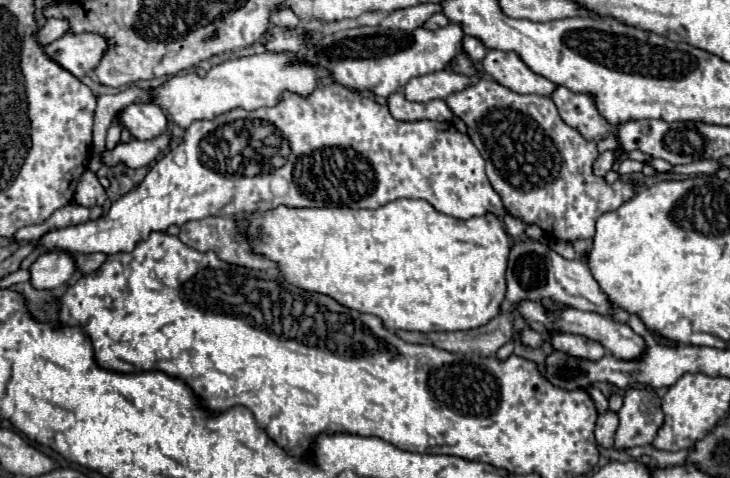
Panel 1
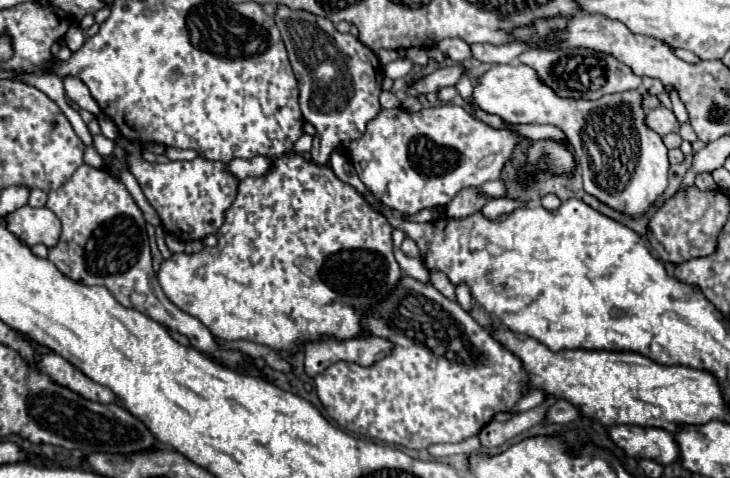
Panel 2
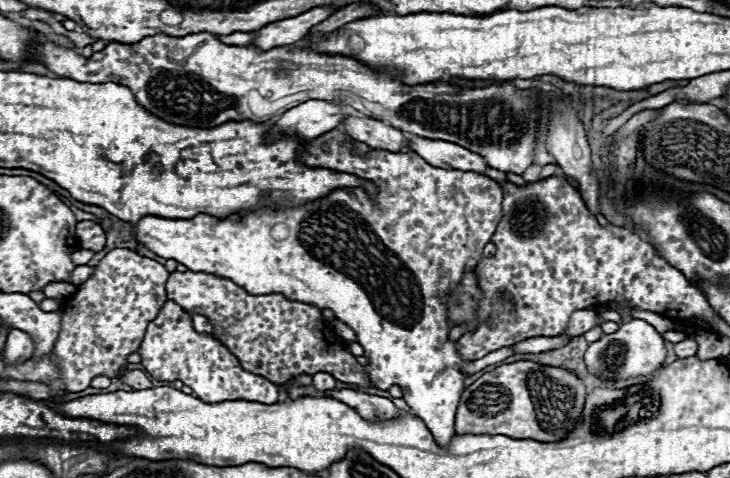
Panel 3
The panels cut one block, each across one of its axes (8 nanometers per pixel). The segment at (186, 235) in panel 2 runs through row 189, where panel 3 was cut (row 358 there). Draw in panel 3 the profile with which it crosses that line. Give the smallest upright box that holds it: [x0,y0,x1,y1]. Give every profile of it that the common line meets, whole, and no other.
[138,300,280,404]

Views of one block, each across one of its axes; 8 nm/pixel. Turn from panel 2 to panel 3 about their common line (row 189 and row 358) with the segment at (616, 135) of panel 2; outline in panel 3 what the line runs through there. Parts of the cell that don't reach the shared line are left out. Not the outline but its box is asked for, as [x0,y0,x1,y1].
[584,320,666,380]

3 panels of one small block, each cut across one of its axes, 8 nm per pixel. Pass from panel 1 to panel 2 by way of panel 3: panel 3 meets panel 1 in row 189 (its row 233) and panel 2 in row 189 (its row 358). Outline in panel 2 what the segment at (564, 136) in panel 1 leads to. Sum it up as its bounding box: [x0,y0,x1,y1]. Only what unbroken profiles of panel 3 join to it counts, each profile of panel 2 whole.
[446,188,490,218]

